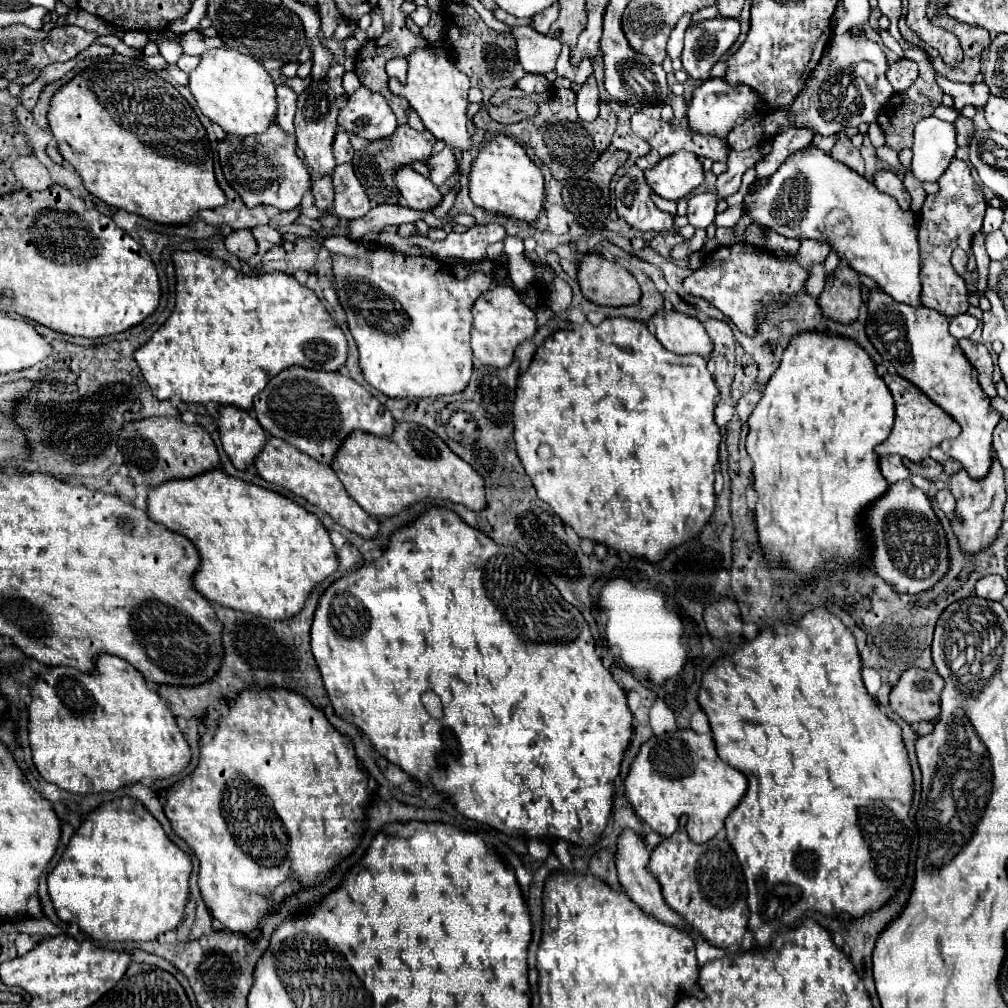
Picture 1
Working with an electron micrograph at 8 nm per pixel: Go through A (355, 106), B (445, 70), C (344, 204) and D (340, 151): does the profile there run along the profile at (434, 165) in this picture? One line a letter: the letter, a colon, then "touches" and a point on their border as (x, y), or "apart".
A: apart
B: touches (452, 148)
C: apart
D: apart

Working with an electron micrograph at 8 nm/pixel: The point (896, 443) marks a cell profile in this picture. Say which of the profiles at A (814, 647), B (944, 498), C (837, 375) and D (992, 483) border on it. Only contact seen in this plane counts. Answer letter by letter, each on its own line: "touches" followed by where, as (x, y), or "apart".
A: apart
B: apart
C: touches (894, 416)
D: apart

